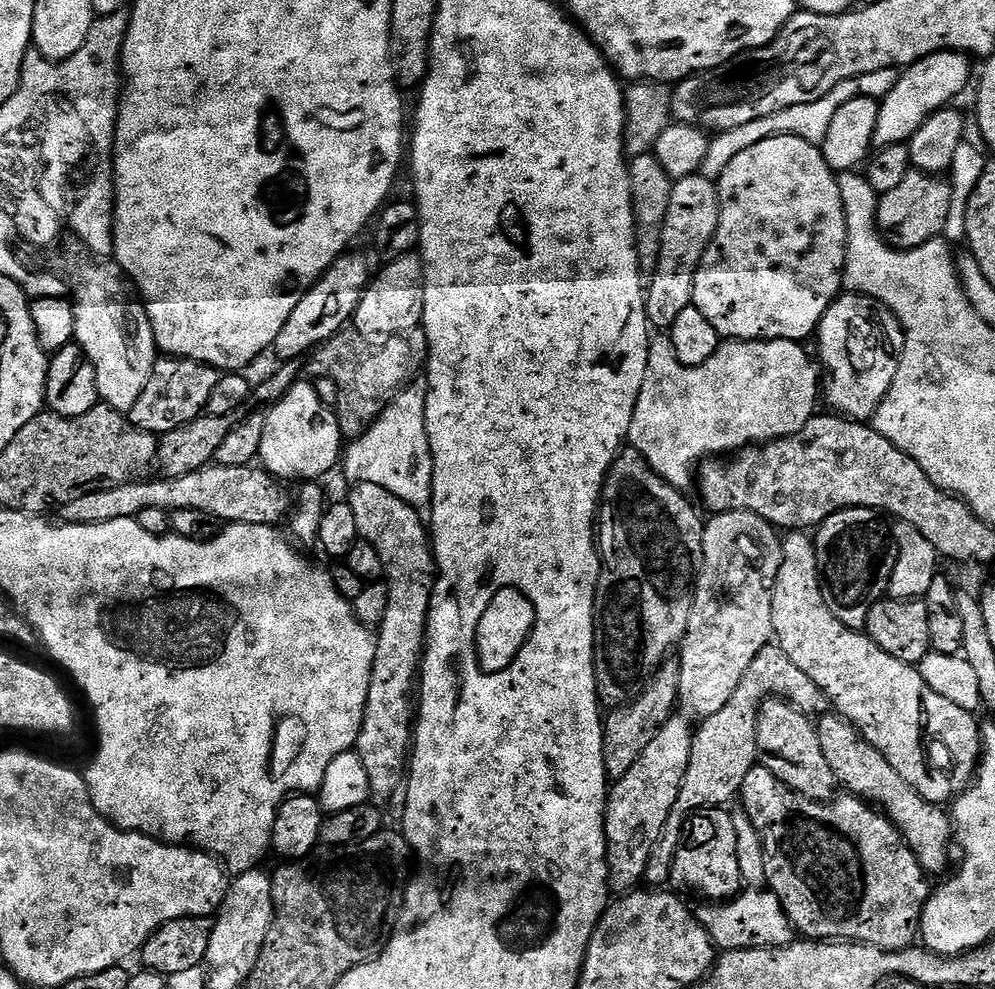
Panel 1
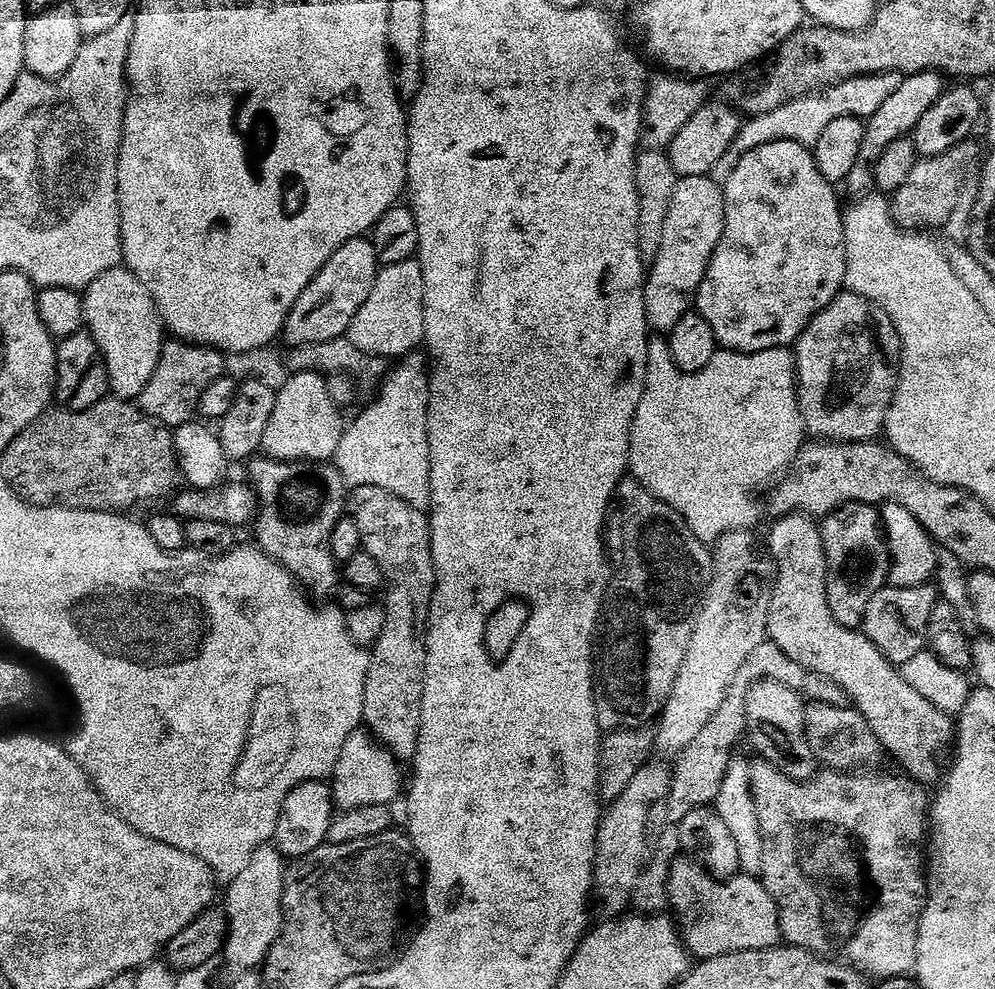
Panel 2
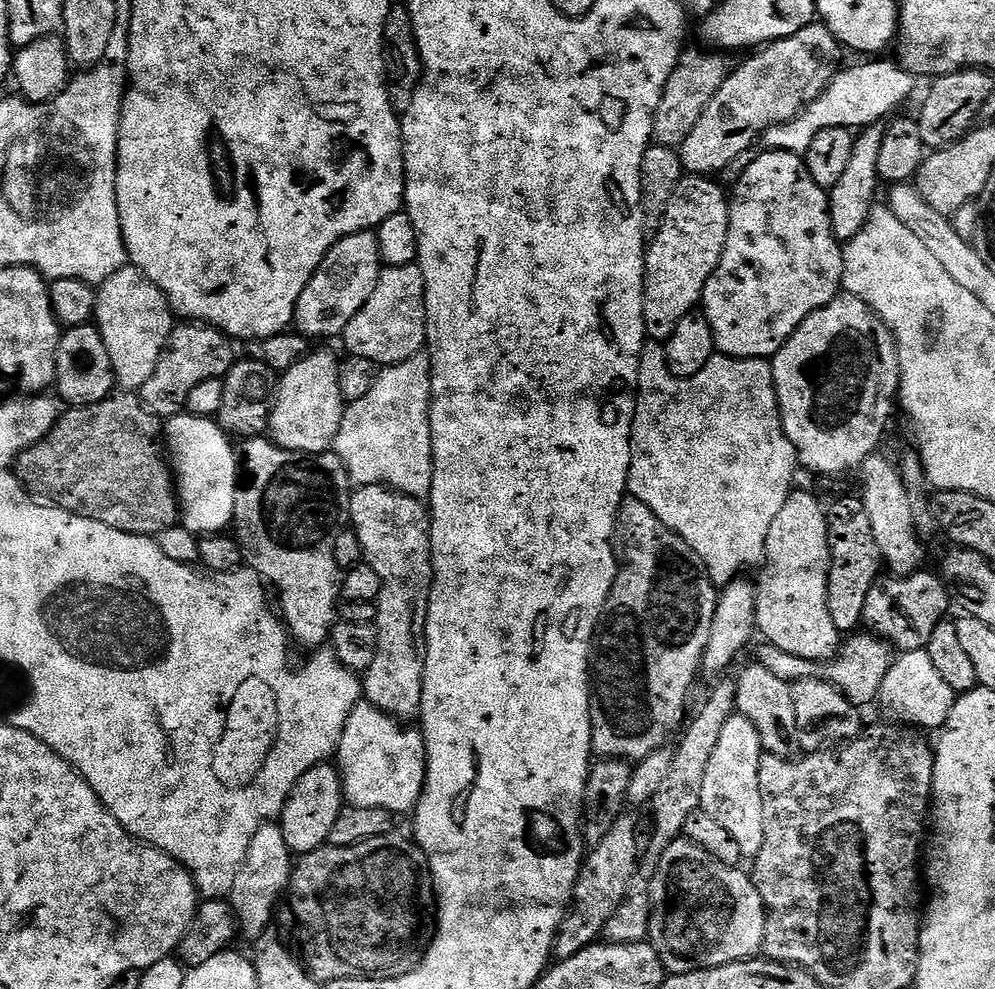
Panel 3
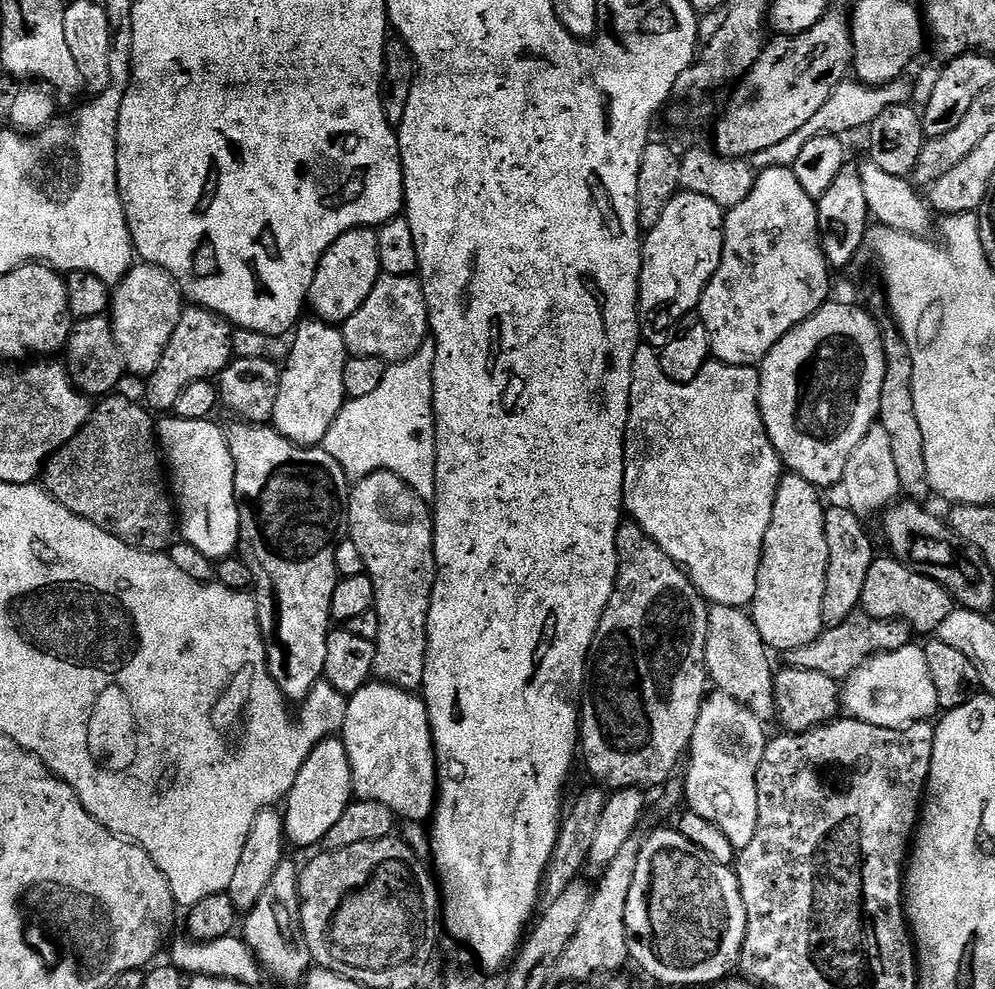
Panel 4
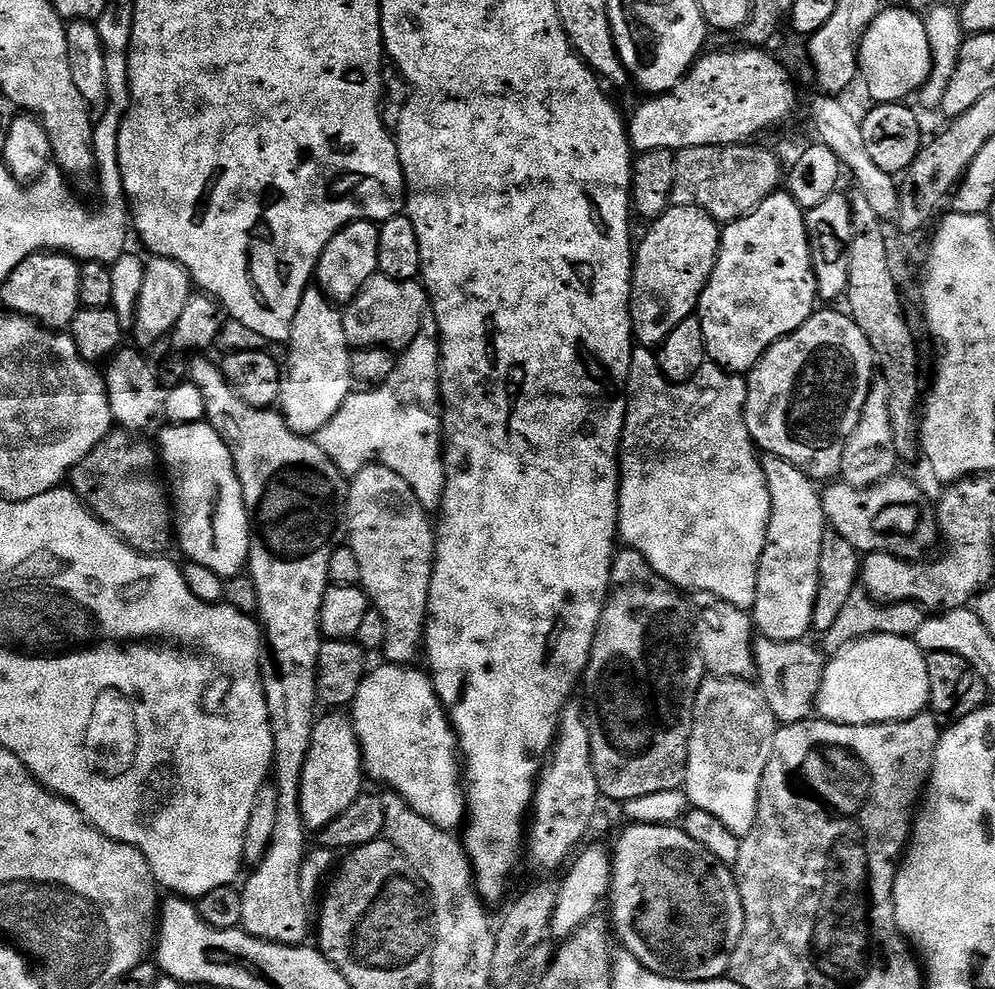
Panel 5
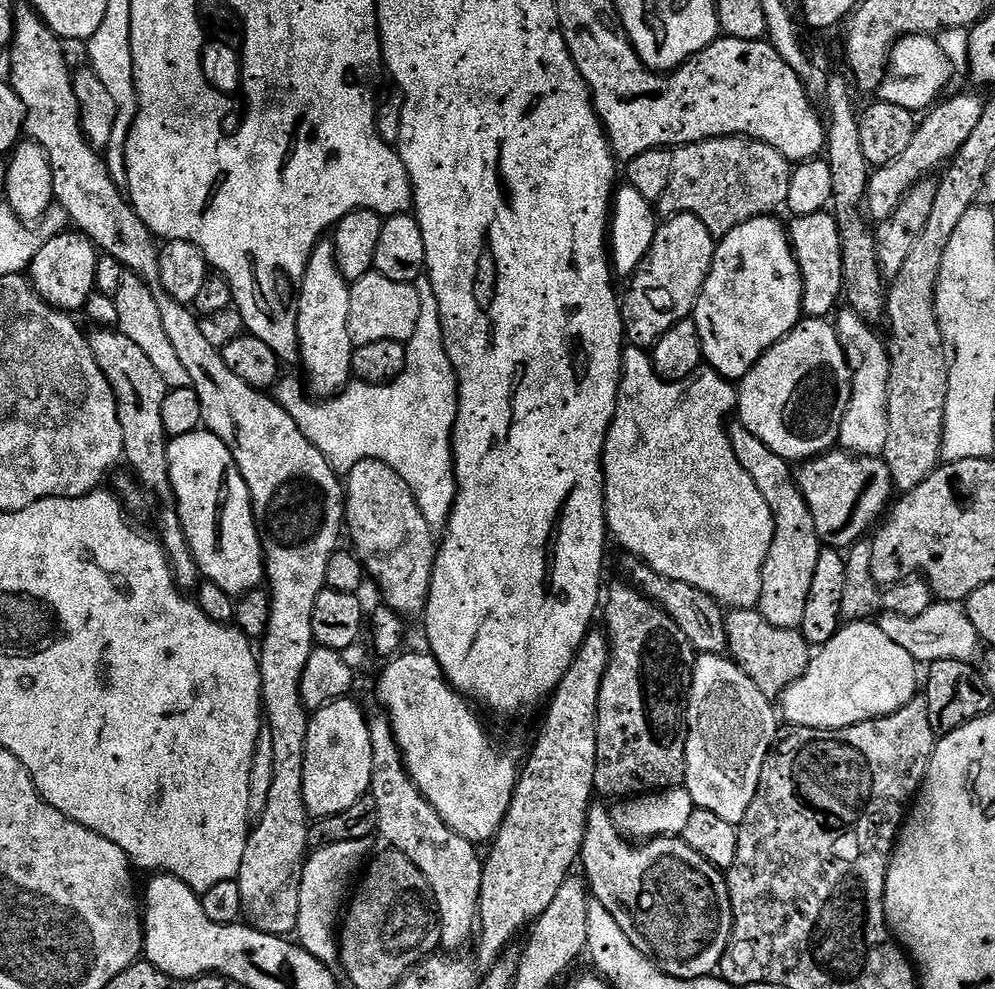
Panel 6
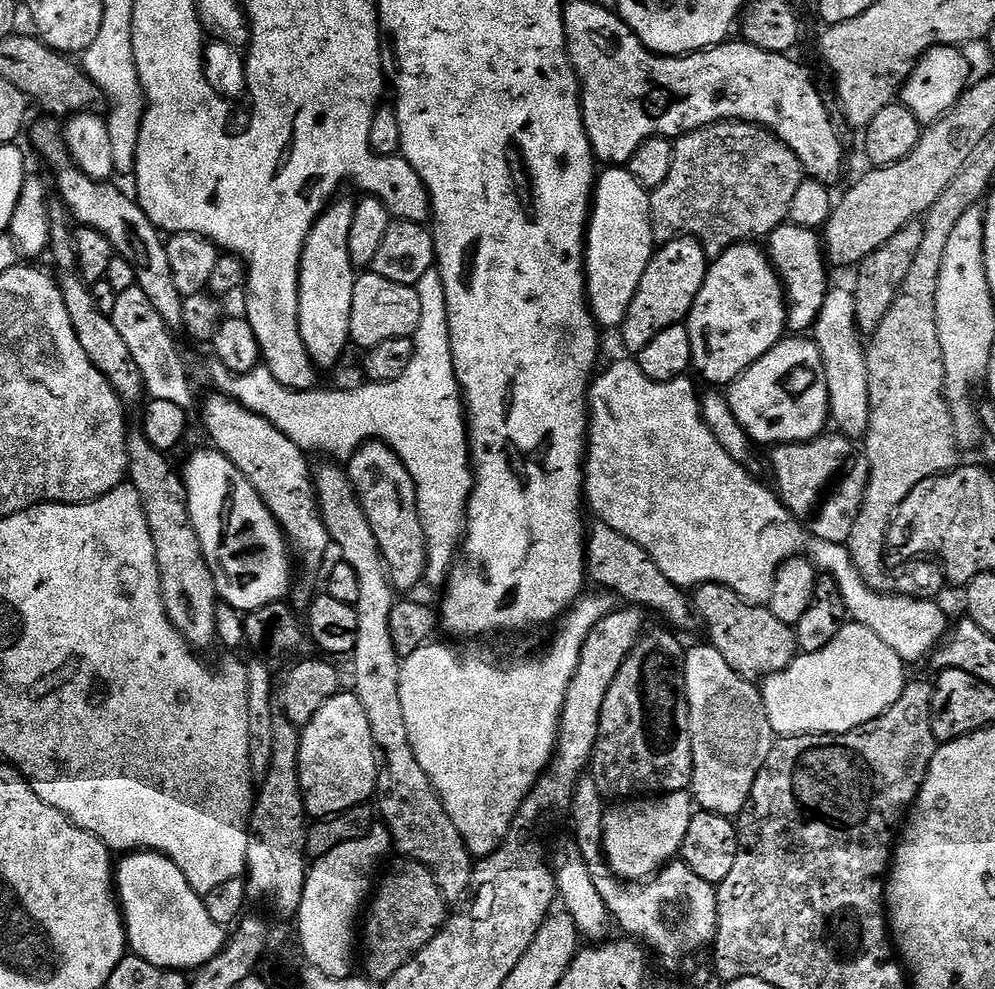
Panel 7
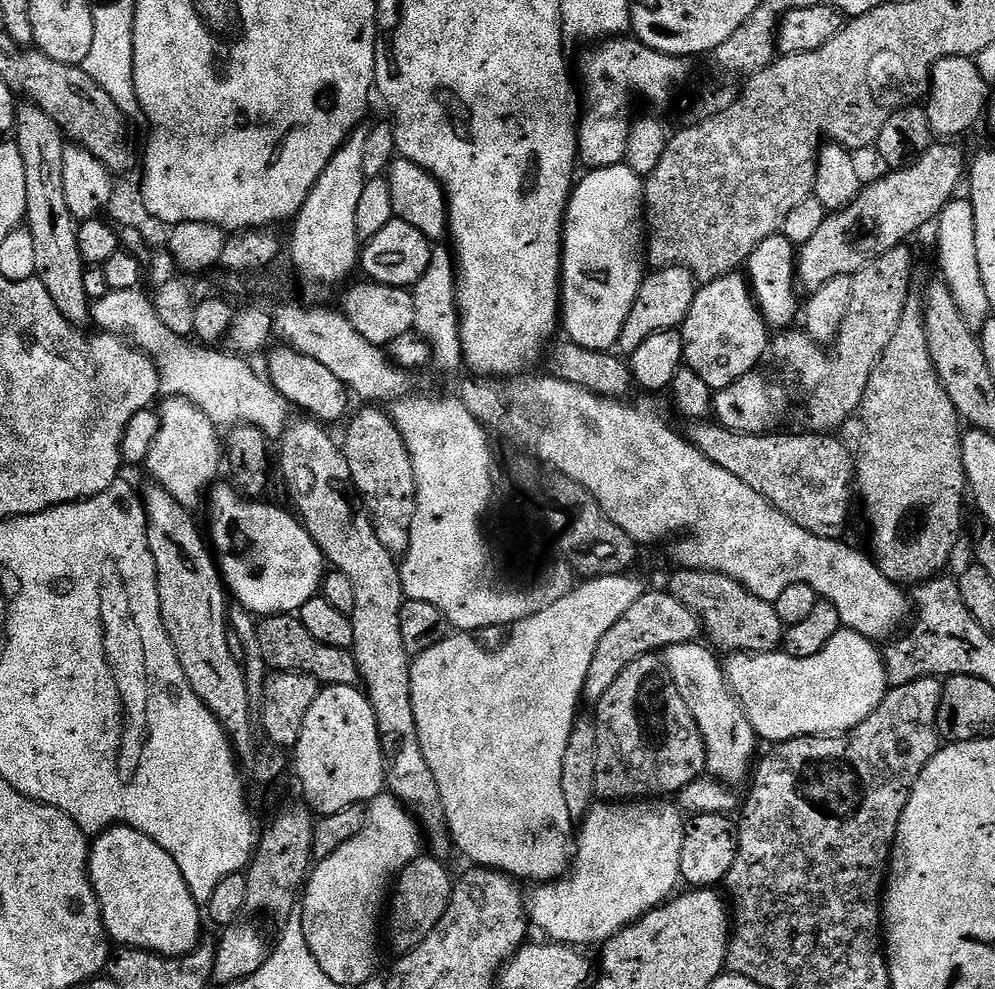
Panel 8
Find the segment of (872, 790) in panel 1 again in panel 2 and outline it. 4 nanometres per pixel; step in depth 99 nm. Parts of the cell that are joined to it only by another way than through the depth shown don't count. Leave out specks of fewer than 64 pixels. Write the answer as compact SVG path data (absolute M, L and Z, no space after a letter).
M809 703L805 707L806 714L806 742L810 742L810 750L814 750L817 761L825 769L837 772L854 772L867 769L885 751L878 742L874 730L870 730L870 722L862 718L862 714L855 706L839 708L826 704Z

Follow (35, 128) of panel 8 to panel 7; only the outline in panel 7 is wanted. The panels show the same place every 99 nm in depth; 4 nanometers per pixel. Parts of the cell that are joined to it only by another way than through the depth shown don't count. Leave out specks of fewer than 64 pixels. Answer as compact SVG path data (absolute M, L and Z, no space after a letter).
M56 206L51 209L50 213L53 222L50 257L52 256L53 262L62 271L68 272L64 277L59 277L58 283L64 299L64 309L66 314L70 314L70 326L74 326L74 334L78 334L78 342L82 345L82 350L86 350L86 358L90 358L90 362L94 362L96 369L108 379L110 386L118 393L121 401L128 406L136 403L139 405L146 396L142 374L138 370L130 350L126 350L126 342L122 339L122 334L118 334L112 317L102 314L102 310L98 310L98 302L94 302L94 294L77 271L78 261L73 229L71 227L68 229L66 225L60 224L66 220L65 209Z

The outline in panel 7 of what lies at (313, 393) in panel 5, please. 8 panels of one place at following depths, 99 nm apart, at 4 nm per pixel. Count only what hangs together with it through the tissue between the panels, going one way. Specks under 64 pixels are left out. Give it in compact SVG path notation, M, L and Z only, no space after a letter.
M351 199L339 200L329 204L314 222L300 259L300 333L313 364L320 370L334 367L344 347L349 347L350 306L354 302L354 286L358 275L350 258L350 225L356 205Z

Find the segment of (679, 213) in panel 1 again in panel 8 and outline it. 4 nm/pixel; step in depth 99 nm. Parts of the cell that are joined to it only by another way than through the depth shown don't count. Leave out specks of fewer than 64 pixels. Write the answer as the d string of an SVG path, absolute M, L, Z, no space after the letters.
M661 268L645 275L644 284L640 287L638 298L630 310L630 318L626 318L626 326L622 326L619 351L625 357L631 358L634 350L638 350L638 346L642 346L646 338L654 338L654 334L659 332L679 329L688 316L697 287L698 282L692 272L685 268Z

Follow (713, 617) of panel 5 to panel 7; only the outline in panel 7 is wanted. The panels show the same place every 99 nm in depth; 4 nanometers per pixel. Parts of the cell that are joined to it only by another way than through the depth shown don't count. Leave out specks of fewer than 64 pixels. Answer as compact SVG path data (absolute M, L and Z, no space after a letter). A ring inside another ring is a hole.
M596 522L586 532L586 576L589 581L601 584L601 589L607 590L613 597L621 596L623 603L628 606L635 606L649 613L657 612L664 620L669 620L671 627L676 630L688 628L694 624L694 609L685 589L680 588L626 534L618 534L610 526ZM609 588L609 589L608 589ZM649 608L649 609L648 609Z

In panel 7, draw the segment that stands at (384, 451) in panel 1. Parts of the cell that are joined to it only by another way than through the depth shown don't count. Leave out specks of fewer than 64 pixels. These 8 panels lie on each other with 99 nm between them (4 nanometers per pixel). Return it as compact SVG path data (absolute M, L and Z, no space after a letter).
M435 268L426 270L422 278L414 285L418 299L422 301L422 319L418 321L418 330L412 340L414 358L410 358L410 367L402 378L394 378L394 382L378 384L364 382L361 388L336 388L331 392L328 388L317 386L310 392L295 392L292 388L282 386L270 374L266 366L254 369L241 376L223 370L217 371L216 380L220 383L219 391L231 400L237 400L246 410L266 418L290 442L304 449L305 453L312 451L325 452L325 457L337 461L347 461L369 440L379 440L390 446L398 458L410 470L410 478L414 478L416 497L418 498L418 514L422 522L422 530L426 534L426 570L424 580L427 583L443 586L448 582L448 574L454 567L458 549L464 539L464 525L468 519L468 499L472 493L474 469L466 423L466 409L460 391L460 383L454 370L454 358L450 346L450 326L446 314L446 290L442 286L440 271Z

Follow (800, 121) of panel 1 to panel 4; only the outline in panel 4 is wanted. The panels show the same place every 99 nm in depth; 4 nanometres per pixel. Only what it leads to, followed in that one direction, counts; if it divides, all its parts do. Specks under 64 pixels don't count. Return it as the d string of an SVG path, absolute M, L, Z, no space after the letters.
M852 78L845 79L844 83L834 90L834 94L830 94L826 106L822 106L822 110L818 110L818 114L814 114L814 118L810 118L810 122L806 122L806 126L802 126L794 134L790 134L790 138L786 138L786 142L778 142L778 146L758 150L758 154L751 156L750 163L753 169L757 173L761 173L765 172L767 168L789 167L798 158L798 154L802 154L806 142L810 142L814 138L829 134L845 134L844 132L852 132L855 128L867 129L874 122L874 118L878 118L878 114L882 114L882 110L886 110L891 104L906 104L911 101L912 84L906 81L907 79L901 78L890 84L873 86L857 82Z

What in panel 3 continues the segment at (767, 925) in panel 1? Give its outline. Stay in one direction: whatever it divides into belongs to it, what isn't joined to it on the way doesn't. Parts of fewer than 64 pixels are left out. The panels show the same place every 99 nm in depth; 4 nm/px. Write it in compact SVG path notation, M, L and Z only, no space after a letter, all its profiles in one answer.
M687 838L670 842L655 863L656 868L652 872L652 921L647 939L669 973L726 966L730 962L750 960L761 955L768 918L756 883L747 871L739 872L739 867L710 862L706 850Z

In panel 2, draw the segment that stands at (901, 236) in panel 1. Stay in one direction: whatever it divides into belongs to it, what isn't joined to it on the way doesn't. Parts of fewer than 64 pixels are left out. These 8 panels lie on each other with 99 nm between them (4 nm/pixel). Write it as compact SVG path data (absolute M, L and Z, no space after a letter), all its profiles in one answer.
M965 142L944 154L917 159L914 174L906 178L906 186L898 190L890 200L892 216L896 224L905 230L940 228L956 212L960 204L960 191L964 188L964 171L976 156L972 142Z

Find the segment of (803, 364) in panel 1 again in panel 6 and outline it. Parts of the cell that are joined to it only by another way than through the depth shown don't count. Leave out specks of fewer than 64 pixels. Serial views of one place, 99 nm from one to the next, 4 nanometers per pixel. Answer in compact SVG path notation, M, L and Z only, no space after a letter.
M625 347L624 371L620 378L620 393L616 399L616 413L606 438L604 447L604 501L606 502L606 518L611 539L616 540L633 557L639 558L651 566L655 572L671 580L686 582L706 594L710 594L721 605L729 609L756 608L762 594L762 566L766 566L766 554L770 554L770 542L774 538L774 518L770 506L766 506L766 498L762 498L762 490L754 486L754 478L742 470L742 462L738 462L734 454L734 446L730 444L728 415L738 408L738 388L725 376L711 370L701 370L689 376L687 380L663 380L652 365L652 357L645 349Z

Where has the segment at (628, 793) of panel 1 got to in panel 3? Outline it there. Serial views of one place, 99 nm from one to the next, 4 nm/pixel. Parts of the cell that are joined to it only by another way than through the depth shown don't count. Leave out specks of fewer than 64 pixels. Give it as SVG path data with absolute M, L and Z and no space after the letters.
M621 814L610 826L610 830L599 837L596 849L587 853L580 869L580 877L576 879L574 899L564 917L564 925L556 936L554 956L557 961L569 960L583 948L597 943L596 936L608 927L608 919L618 910L628 893L628 884L638 867L636 859L640 856L640 844L636 841L636 820L629 814Z

